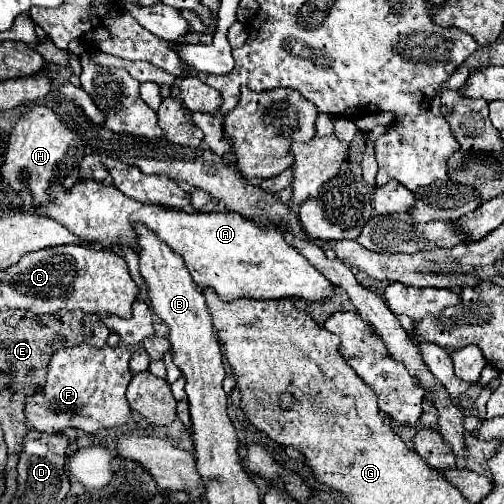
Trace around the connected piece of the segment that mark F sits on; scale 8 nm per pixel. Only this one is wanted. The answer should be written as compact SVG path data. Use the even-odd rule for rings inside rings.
M78 345L54 353L48 369L48 379L42 393L26 399L26 425L42 433L60 433L66 427L76 427L94 433L100 427L122 425L130 417L126 387L130 383L130 351L124 347L90 349Z

